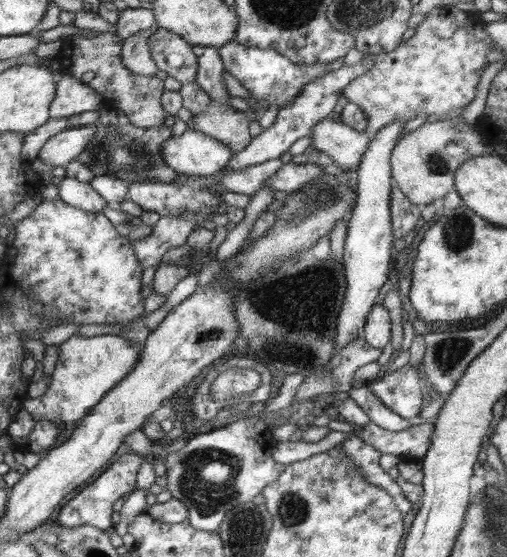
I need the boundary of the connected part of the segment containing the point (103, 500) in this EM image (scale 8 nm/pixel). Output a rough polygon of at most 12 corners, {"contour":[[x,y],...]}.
{"contour":[[124,452],[60,508],[64,528],[112,529],[112,505],[136,489],[140,454]]}

